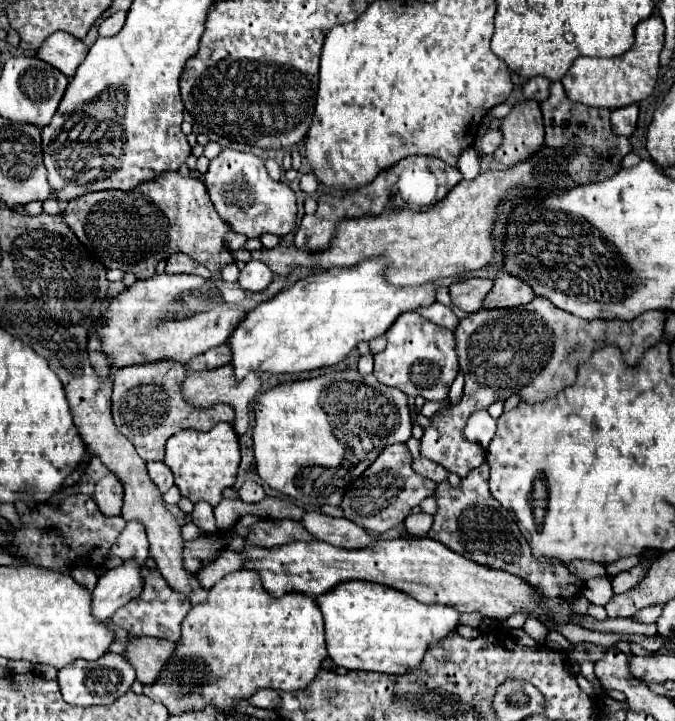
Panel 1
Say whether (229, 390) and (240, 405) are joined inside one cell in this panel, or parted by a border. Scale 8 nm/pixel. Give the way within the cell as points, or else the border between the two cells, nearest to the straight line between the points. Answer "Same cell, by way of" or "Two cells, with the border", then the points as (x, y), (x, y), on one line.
Same cell, by way of (236, 398)

